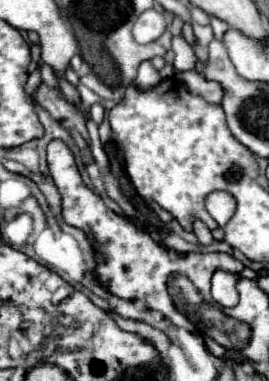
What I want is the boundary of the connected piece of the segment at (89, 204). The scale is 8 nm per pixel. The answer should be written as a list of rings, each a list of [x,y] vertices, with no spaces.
[[[53,140],[47,148],[47,162],[49,162],[51,176],[61,192],[61,198],[63,198],[65,222],[75,228],[81,228],[81,224],[85,224],[89,236],[95,240],[97,252],[103,258],[103,260],[99,260],[97,278],[109,288],[111,294],[115,294],[119,298],[127,298],[127,300],[143,300],[151,310],[163,312],[175,326],[187,328],[189,322],[185,320],[183,314],[179,314],[175,310],[175,306],[167,294],[167,278],[171,274],[185,274],[197,286],[197,290],[203,294],[203,298],[209,304],[215,304],[209,294],[213,272],[217,268],[229,270],[229,272],[239,272],[239,270],[243,270],[243,264],[239,260],[231,258],[229,254],[185,252],[185,254],[179,254],[179,258],[173,256],[169,250],[155,244],[147,232],[139,230],[133,222],[129,222],[123,216],[109,210],[105,206],[105,202],[83,184],[79,170],[75,166],[75,160],[69,158],[69,154],[73,154],[73,152],[69,150],[69,146],[63,140]]]

